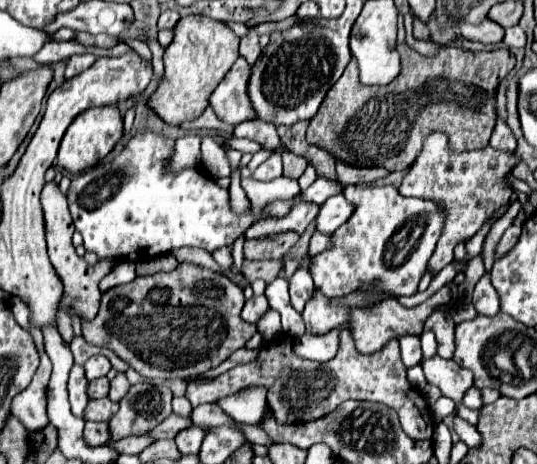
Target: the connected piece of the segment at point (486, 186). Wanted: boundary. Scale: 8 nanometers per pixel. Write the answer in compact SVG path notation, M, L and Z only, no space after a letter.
M433 133L427 137L421 155L411 165L409 173L403 177L399 193L405 197L423 197L433 199L445 205L447 221L437 243L437 249L429 261L429 269L433 273L441 271L445 265L453 261L453 249L457 243L473 237L485 219L489 219L497 209L509 203L511 187L503 181L505 173L517 163L517 157L509 151L497 151L491 147L467 153L453 153L447 147L445 133Z

